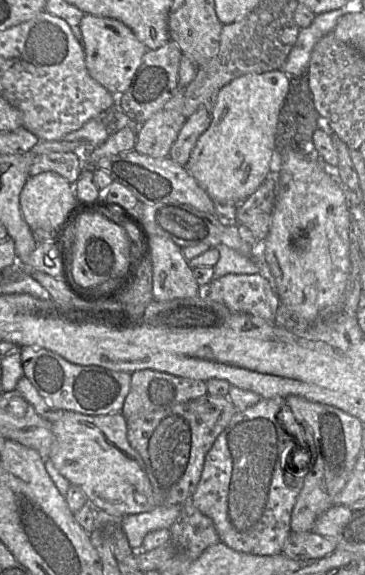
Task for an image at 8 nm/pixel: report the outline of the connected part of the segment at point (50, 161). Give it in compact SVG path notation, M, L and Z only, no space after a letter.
M50 152L37 156L29 168L29 176L52 171L70 184L78 179L82 171L82 156L73 152Z

